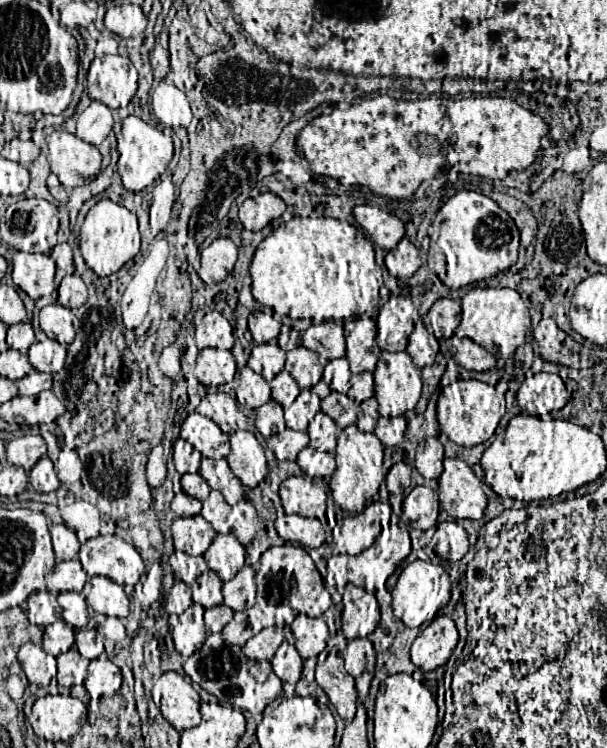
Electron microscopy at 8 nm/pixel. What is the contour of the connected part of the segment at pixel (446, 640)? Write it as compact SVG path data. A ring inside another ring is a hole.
M436 616L410 648L412 664L430 672L444 666L458 644L458 630L448 616Z

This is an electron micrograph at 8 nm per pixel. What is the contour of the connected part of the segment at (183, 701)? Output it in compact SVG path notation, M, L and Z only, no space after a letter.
M162 674L153 685L152 696L160 696L160 712L178 732L200 724L200 696L184 676Z

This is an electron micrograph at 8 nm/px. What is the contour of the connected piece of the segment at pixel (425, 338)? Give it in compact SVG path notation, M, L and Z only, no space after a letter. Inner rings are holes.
M422 320L416 322L416 328L410 336L410 342L408 342L408 348L406 352L412 356L414 360L414 366L416 368L424 368L424 366L430 366L434 364L436 360L436 354L438 354L438 340L424 328Z

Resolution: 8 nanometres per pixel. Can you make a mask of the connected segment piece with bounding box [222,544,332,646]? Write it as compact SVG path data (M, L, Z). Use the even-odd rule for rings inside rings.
M282 544L268 548L260 556L256 584L258 584L256 604L244 612L236 612L234 618L224 626L222 638L226 644L244 646L252 636L256 636L266 626L286 626L298 614L322 616L332 606L332 598L322 582L322 576L302 546Z

